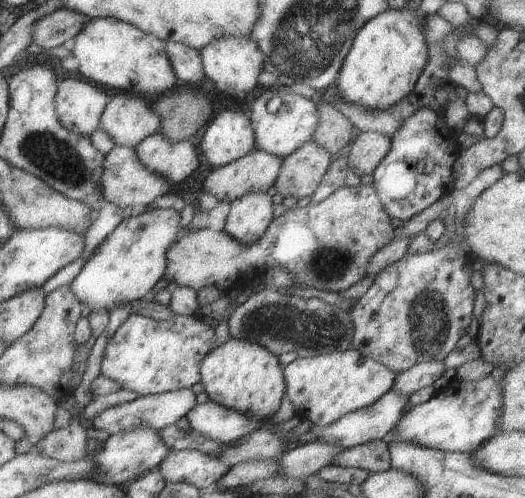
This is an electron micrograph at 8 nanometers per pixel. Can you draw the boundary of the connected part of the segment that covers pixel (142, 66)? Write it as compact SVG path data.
M110 17L95 18L84 24L74 40L70 53L80 62L78 70L82 76L92 82L139 96L158 94L181 84L170 64L166 41L154 34L146 34L133 24Z

